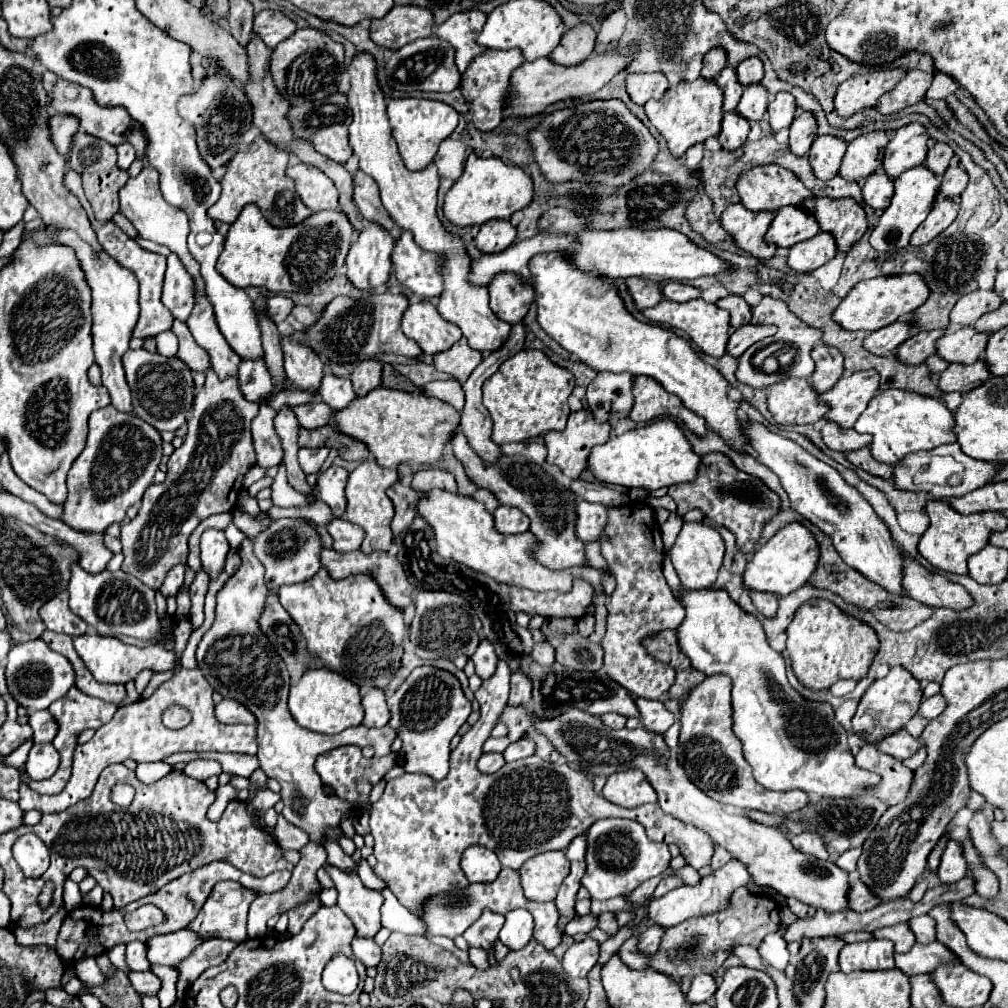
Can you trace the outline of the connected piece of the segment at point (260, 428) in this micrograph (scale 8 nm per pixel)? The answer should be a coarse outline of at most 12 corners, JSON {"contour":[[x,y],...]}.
{"contour":[[264,406],[252,426],[256,458],[262,468],[284,456],[274,428],[276,410]]}

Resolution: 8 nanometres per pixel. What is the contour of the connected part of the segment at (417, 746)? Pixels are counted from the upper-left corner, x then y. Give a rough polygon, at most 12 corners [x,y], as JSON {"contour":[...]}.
{"contour":[[422,666],[388,698],[402,768],[442,780],[472,712],[450,672]]}

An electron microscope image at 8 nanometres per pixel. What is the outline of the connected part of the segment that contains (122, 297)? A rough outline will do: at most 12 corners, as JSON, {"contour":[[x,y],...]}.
{"contour":[[72,230],[92,290],[92,348],[118,412],[132,412],[120,358],[138,320],[138,280]]}

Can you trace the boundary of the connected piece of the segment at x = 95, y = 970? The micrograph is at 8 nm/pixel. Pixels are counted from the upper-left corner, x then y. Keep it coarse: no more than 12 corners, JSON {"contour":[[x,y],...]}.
{"contour":[[80,958],[76,966],[80,978],[90,986],[104,982],[96,960]]}

